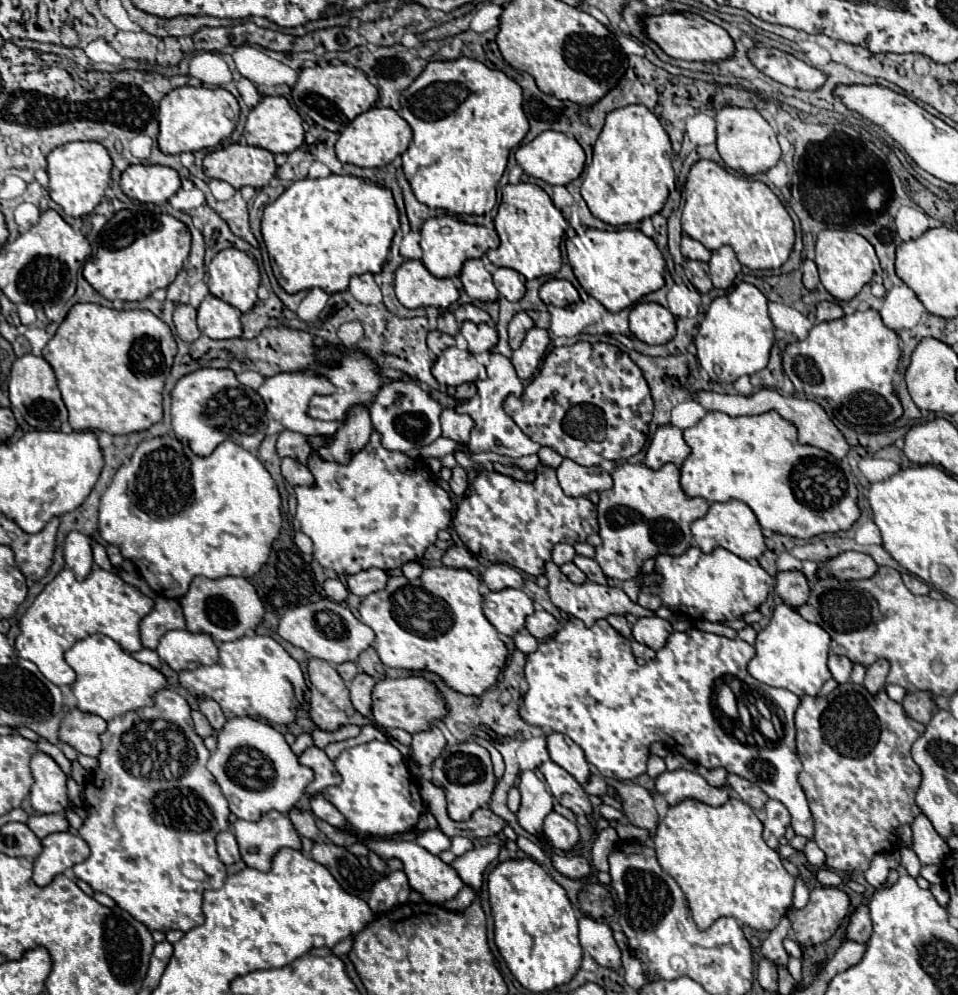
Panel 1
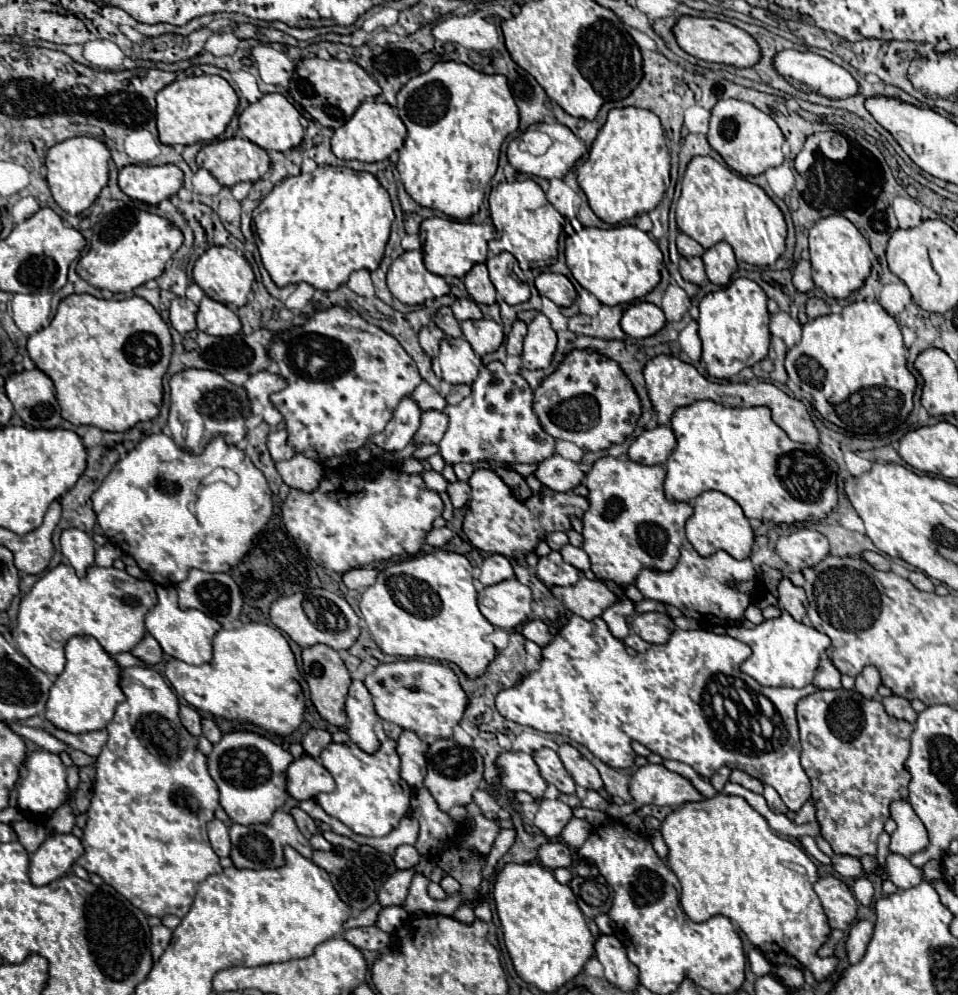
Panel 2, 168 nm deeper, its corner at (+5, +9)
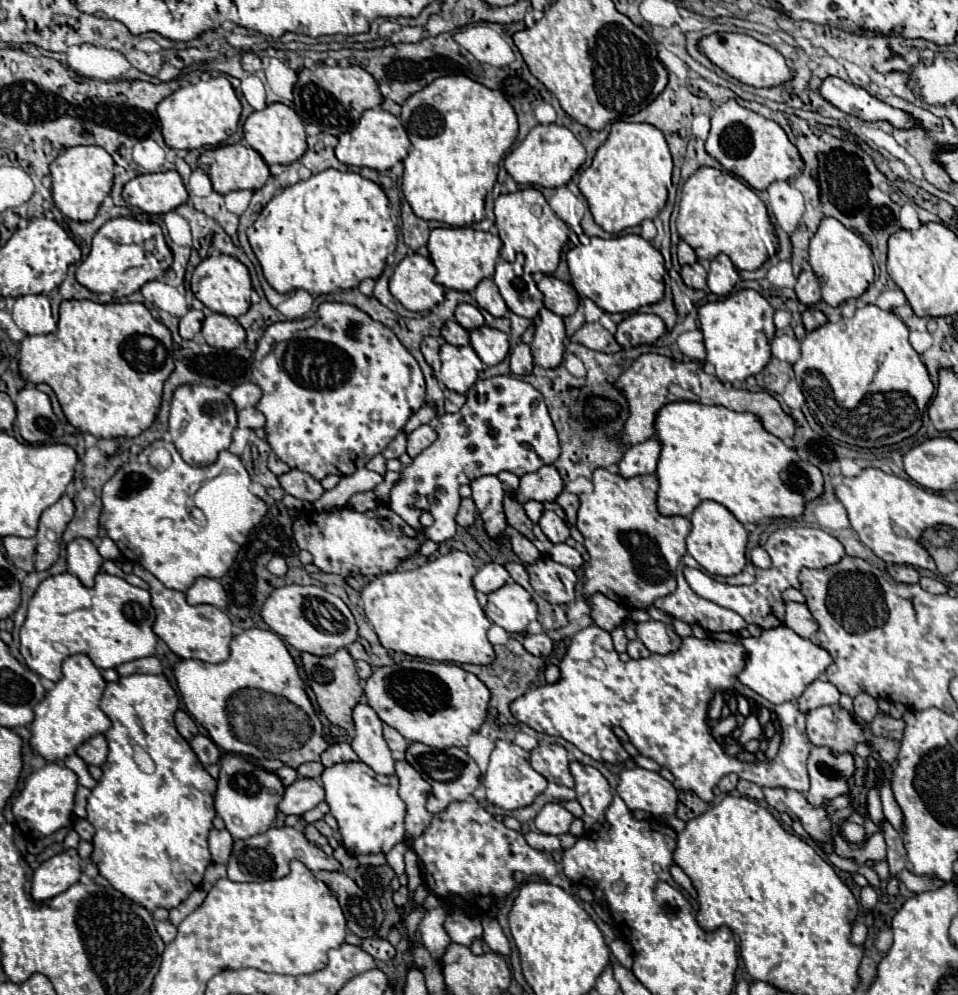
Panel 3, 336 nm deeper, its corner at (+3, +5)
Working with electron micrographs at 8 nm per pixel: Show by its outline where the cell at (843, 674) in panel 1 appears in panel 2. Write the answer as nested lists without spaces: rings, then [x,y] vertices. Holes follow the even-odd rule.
[[[822,658],[820,664],[818,664],[818,670],[816,670],[816,676],[814,676],[814,684],[818,688],[828,688],[828,690],[834,690],[834,688],[840,688],[840,670],[832,664],[830,658]]]

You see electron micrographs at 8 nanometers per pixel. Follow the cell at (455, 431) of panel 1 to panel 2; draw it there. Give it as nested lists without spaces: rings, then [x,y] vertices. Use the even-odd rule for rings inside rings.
[[[426,410],[422,412],[422,426],[414,434],[416,444],[438,444],[446,434],[448,416],[440,410]]]

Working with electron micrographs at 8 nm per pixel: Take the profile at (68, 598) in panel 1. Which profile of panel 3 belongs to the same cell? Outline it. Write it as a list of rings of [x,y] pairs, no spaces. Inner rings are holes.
[[[68,572],[58,576],[48,576],[46,580],[42,580],[32,600],[28,602],[28,614],[20,628],[20,654],[30,670],[52,682],[58,682],[62,678],[60,666],[72,654],[86,654],[100,670],[116,668],[124,662],[146,658],[156,652],[158,636],[152,630],[154,620],[156,620],[156,612],[150,604],[150,592],[132,586],[122,578],[110,576],[106,572],[98,572],[96,584],[92,588],[86,588],[76,576]]]

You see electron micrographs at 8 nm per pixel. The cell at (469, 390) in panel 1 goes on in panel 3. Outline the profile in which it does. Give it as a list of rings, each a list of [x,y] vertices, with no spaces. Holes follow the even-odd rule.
[[[446,392],[446,412],[458,412],[464,402],[466,402],[466,398],[462,394]]]

